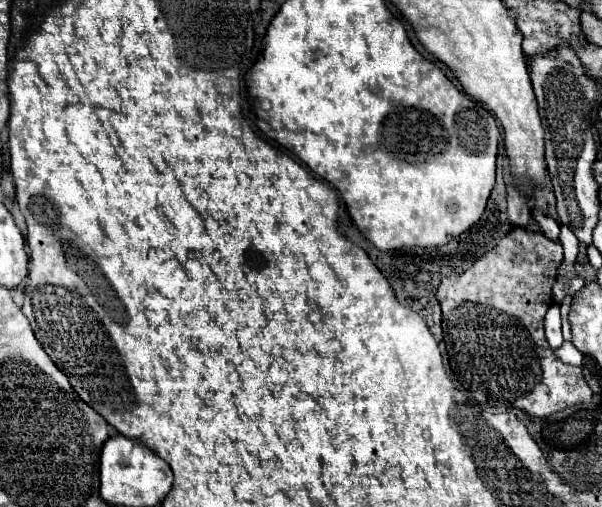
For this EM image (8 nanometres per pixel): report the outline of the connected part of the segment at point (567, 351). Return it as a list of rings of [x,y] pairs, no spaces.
[[[563,343],[563,347],[559,347],[557,351],[557,357],[563,359],[565,363],[571,363],[571,365],[581,365],[583,363],[583,353],[573,345],[573,343]]]

